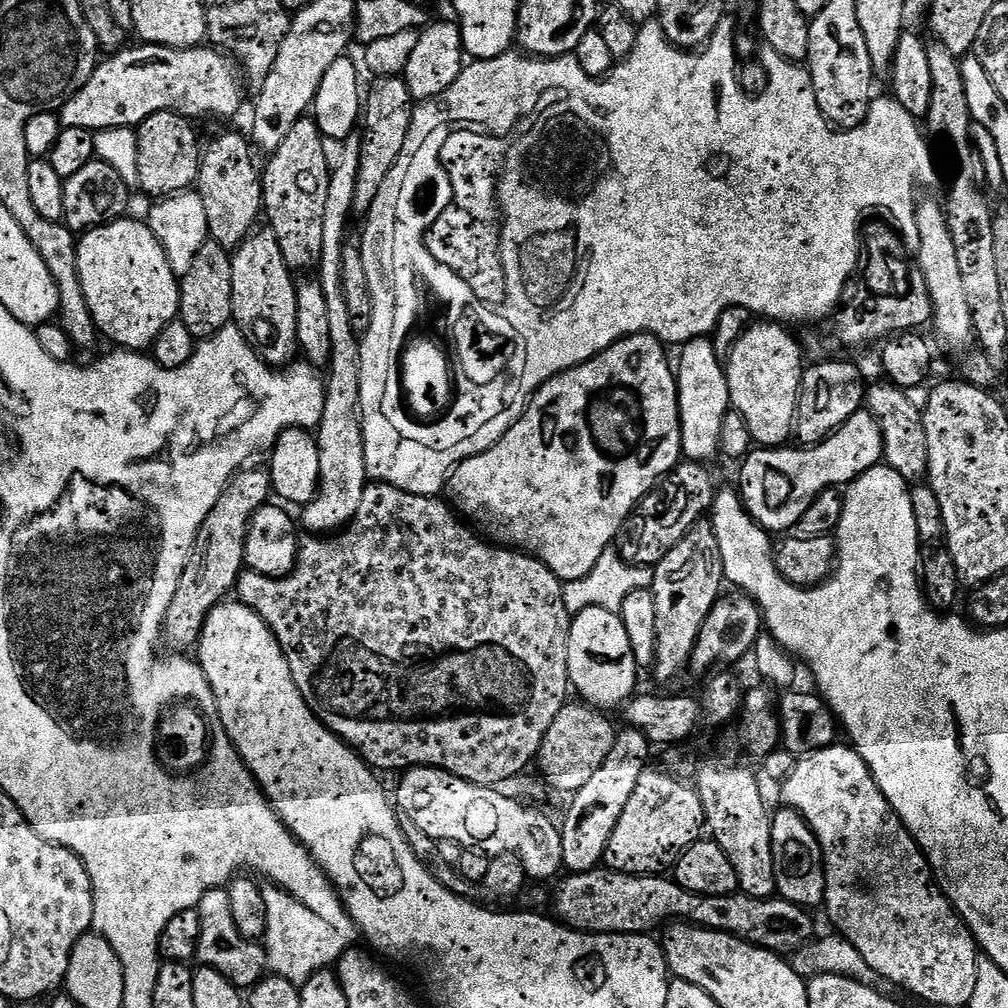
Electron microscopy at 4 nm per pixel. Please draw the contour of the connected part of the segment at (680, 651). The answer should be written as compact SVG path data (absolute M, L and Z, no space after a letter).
M701 522L694 525L691 530L662 558L660 564L655 565L652 574L651 594L654 598L654 630L656 631L656 663L652 665L650 672L660 680L672 680L683 668L689 665L692 652L696 649L696 643L702 630L702 622L710 614L717 600L722 595L725 587L724 567L722 566L722 554L718 550L718 538L714 538L714 530L711 523Z

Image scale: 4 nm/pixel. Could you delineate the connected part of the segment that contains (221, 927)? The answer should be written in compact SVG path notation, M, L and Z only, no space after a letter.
M224 888L210 890L201 898L198 911L202 918L202 938L198 938L196 960L205 968L218 970L241 990L250 990L259 980L264 979L268 967L265 945L238 934L238 926L234 926L234 917L230 914L227 891Z

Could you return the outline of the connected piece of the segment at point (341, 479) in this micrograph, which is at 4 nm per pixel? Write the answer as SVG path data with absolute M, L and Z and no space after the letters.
M355 131L342 142L340 158L331 169L326 190L326 211L322 213L322 254L318 279L326 294L326 307L330 309L332 361L327 367L329 376L326 376L324 386L324 409L315 435L319 452L319 486L311 503L301 509L302 522L300 521L307 533L319 536L339 531L352 520L361 506L362 494L370 478L366 470L363 423L360 418L362 349L354 326L350 326L350 310L346 310L346 298L342 298L342 250L348 234L348 216L353 213L359 157L360 132Z

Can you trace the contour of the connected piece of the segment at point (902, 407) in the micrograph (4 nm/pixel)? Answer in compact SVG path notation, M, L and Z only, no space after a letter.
M891 382L876 384L867 389L866 408L878 422L882 430L884 443L883 463L894 469L902 479L920 482L928 475L928 455L930 446L926 446L926 426L921 408L910 403L907 391Z

